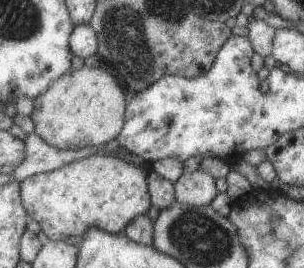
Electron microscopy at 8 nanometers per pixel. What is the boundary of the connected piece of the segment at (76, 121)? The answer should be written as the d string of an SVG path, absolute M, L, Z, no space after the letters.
M84 66L82 69L68 70L60 79L53 81L48 91L38 95L34 99L34 111L32 112L32 126L48 145L61 150L69 150L114 143L120 135L125 124L126 95L124 89L118 85L118 81L105 69Z

